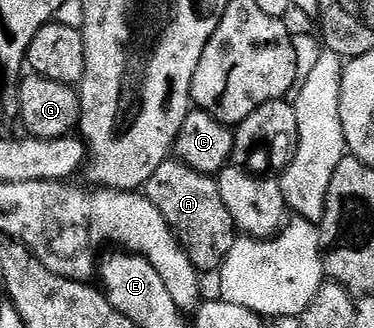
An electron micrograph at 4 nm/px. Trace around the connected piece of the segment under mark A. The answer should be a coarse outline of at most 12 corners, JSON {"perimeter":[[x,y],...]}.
{"perimeter":[[168,160],[144,193],[192,264],[217,271],[234,221],[211,175]]}

